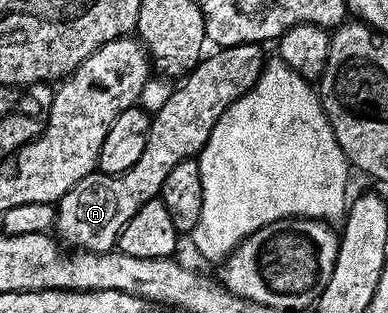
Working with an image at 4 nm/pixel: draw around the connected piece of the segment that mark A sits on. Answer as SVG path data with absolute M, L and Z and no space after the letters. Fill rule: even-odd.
M260 44L226 45L213 51L217 53L210 57L209 54L202 56L194 69L174 88L167 103L152 114L147 147L143 147L139 163L125 173L88 173L56 202L56 236L70 250L84 251L89 255L105 253L109 248L112 250L135 211L160 194L163 179L167 179L171 167L196 158L205 148L225 108L255 87L267 60L266 54L261 54L261 49Z

